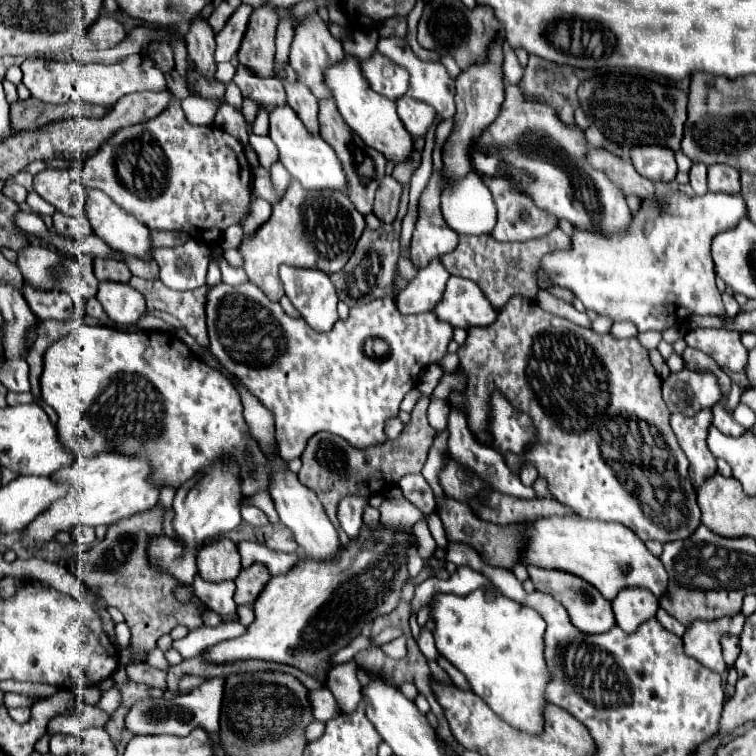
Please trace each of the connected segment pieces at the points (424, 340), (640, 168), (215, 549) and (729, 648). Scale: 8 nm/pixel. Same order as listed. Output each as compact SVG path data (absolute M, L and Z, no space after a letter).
M398 271L394 273L394 285L392 285L392 292L383 298L374 299L366 305L360 305L360 307L352 307L350 309L350 315L346 321L336 321L334 329L330 333L318 333L314 331L304 319L292 319L284 313L284 309L280 307L280 303L274 303L270 301L254 283L244 283L244 285L238 285L238 287L230 287L226 283L218 283L216 287L212 287L208 291L208 305L206 305L206 319L208 319L208 335L210 335L210 351L218 357L218 361L228 369L232 371L244 385L246 389L266 407L274 413L274 421L276 421L276 441L278 441L278 451L280 451L280 457L284 461L292 461L296 457L302 455L304 447L306 447L306 441L318 433L318 431L330 431L334 435L340 435L344 439L348 439L352 445L356 447L370 447L370 445L380 445L386 441L386 435L384 435L384 421L390 419L390 417L396 417L398 415L398 409L400 409L400 403L404 399L404 395L416 387L418 383L418 377L420 377L420 371L428 365L432 365L434 361L440 361L446 353L448 353L448 343L452 341L452 333L454 333L454 327L450 323L444 323L440 321L434 311L428 311L428 313L422 313L420 317L414 317L414 315L398 315L396 307L394 307L393 291L402 291L406 287L408 279L400 277Z
M658 145L634 147L630 149L630 157L636 171L650 181L670 183L676 179L678 173L676 159L674 159L674 151L670 151L668 147L658 147Z
M226 537L214 539L198 551L198 573L210 581L232 581L240 573L238 545Z
M724 635L722 637L722 651L724 651L724 661L728 665L732 665L734 659L738 659L738 637L736 635Z

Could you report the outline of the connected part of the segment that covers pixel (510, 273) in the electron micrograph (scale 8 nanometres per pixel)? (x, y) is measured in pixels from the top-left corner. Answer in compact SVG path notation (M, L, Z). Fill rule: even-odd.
M560 229L550 231L550 235L544 235L542 239L532 239L526 243L498 243L490 235L480 235L480 237L460 235L458 247L452 253L442 255L440 259L452 275L474 281L484 291L488 301L496 309L502 309L514 295L526 295L526 299L534 299L538 293L534 277L540 259L556 249L568 249L568 247L570 247L570 237Z

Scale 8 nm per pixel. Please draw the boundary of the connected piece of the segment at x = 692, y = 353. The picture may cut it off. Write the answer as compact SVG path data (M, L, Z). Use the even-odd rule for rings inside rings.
M690 347L684 351L682 357L684 357L686 367L692 369L692 371L712 371L712 373L718 377L718 381L720 381L722 393L724 393L724 395L730 393L730 377L722 371L722 367L716 365L714 359L706 357L702 351L698 351L698 349L690 349Z

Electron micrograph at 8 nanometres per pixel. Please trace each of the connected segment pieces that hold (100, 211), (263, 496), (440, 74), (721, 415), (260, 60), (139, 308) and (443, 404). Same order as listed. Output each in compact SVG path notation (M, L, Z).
M92 191L86 201L86 215L91 224L93 233L103 239L112 249L138 257L140 261L152 261L152 239L150 229L142 225L138 219L128 215L122 207L118 207L110 197L106 197L102 191Z
M260 491L253 495L253 497L244 497L241 506L244 505L254 505L261 508L261 510L267 515L271 524L276 524L280 521L279 516L274 509L272 498L267 491Z
M392 45L392 61L410 73L410 85L406 95L424 101L436 109L442 119L450 119L456 113L454 107L454 79L438 61L420 61L410 45Z
M714 405L712 409L714 409L714 427L716 429L720 429L722 433L726 433L730 437L738 437L744 433L744 427L738 425L722 405Z
M272 5L254 9L246 37L237 53L240 65L258 77L274 77L274 37L278 15Z
M100 283L96 299L118 327L130 327L146 313L144 297L126 283Z
M430 397L430 407L428 407L428 423L442 433L446 429L446 419L450 413L450 403L448 399L434 399Z

